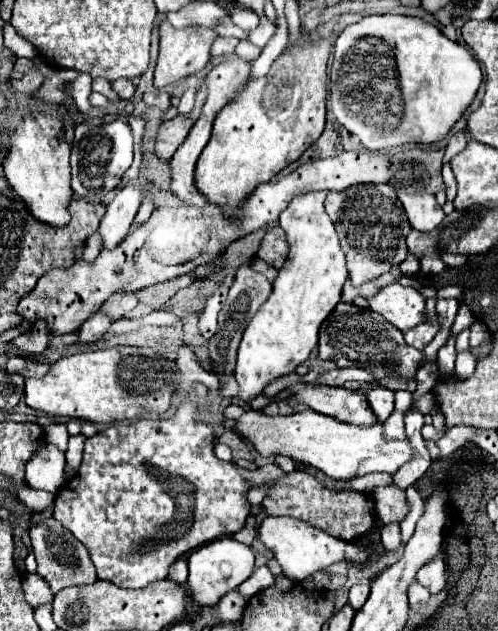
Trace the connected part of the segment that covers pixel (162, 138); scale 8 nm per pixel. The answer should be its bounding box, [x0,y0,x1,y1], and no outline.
[156,84,208,160]

